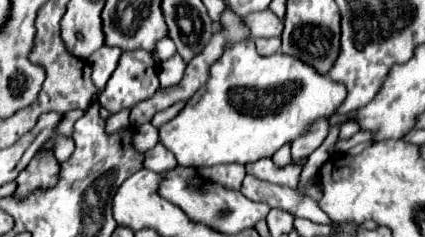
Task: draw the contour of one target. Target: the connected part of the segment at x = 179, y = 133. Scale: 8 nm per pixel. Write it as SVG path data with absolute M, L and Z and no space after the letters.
M246 40L230 46L222 58L210 68L210 80L204 90L194 94L186 108L160 128L160 142L176 156L182 166L216 166L216 164L252 164L262 158L272 158L284 144L292 144L304 136L310 126L322 118L330 118L346 100L348 90L344 84L332 80L328 74L320 74L310 64L276 52L272 56L260 56L254 48L254 40Z

